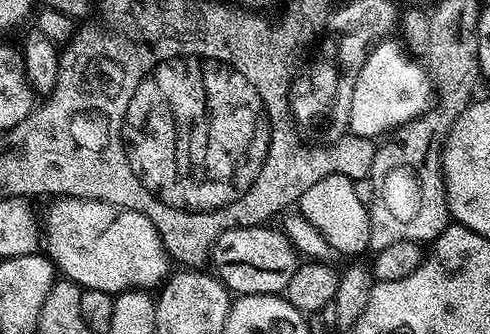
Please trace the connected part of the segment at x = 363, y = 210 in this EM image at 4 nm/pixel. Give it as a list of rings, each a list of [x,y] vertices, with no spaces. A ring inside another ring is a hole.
[[[327,175],[327,179],[319,179],[312,187],[303,191],[299,202],[300,216],[305,217],[327,239],[330,250],[334,254],[346,253],[353,257],[364,249],[370,248],[371,227],[369,222],[370,206],[357,194],[358,186],[347,175]]]

